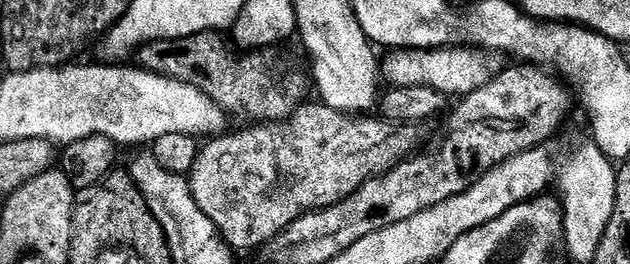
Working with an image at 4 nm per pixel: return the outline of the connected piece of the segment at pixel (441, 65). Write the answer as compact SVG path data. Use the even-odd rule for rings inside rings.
M476 46L477 48L465 47L406 48L390 51L388 53L390 56L383 60L384 79L386 81L389 79L393 88L431 86L446 94L452 94L452 92L466 94L479 90L497 75L499 64L497 64L496 58L492 56L492 54L494 55L492 51L481 46Z

